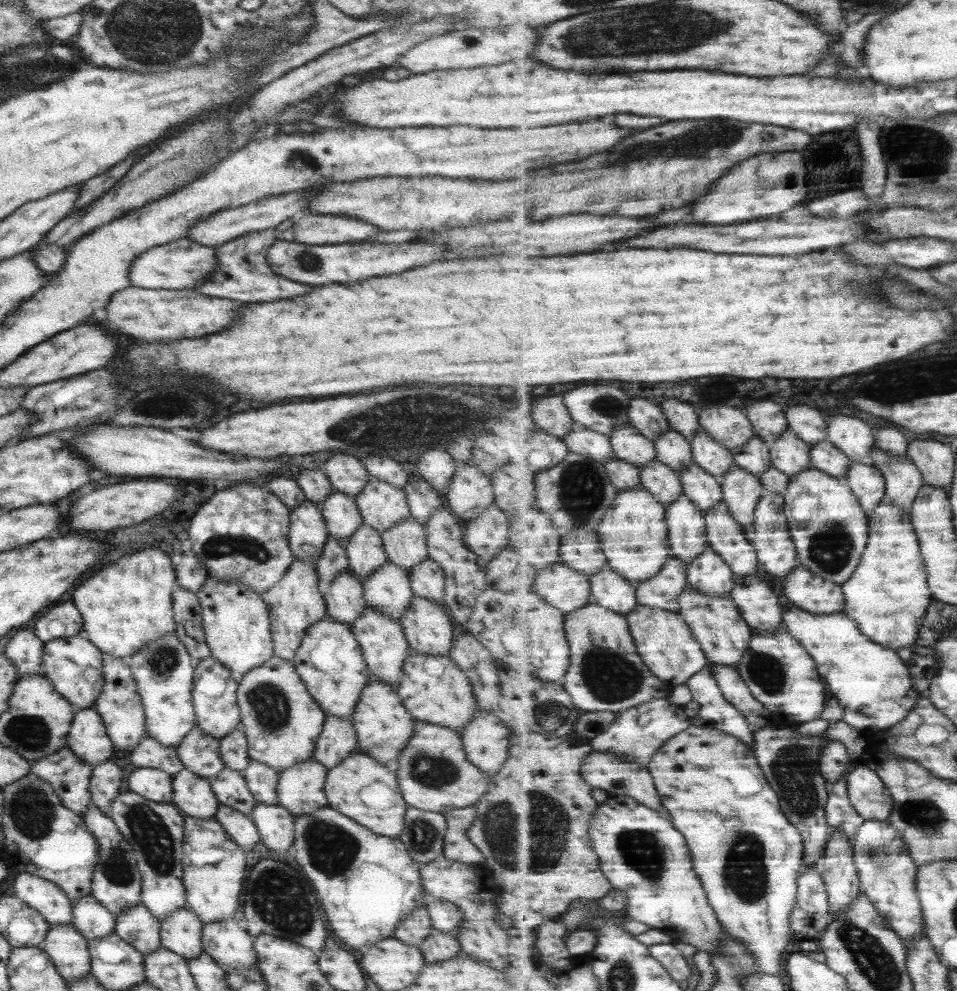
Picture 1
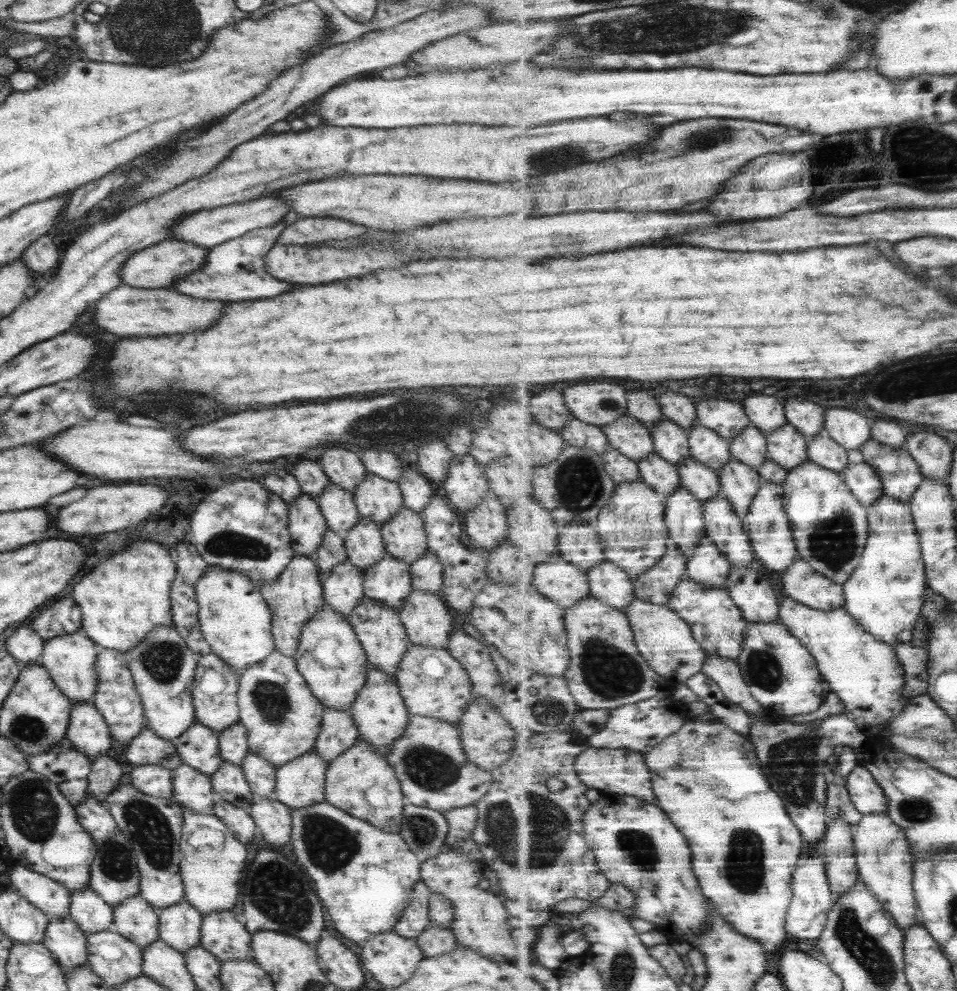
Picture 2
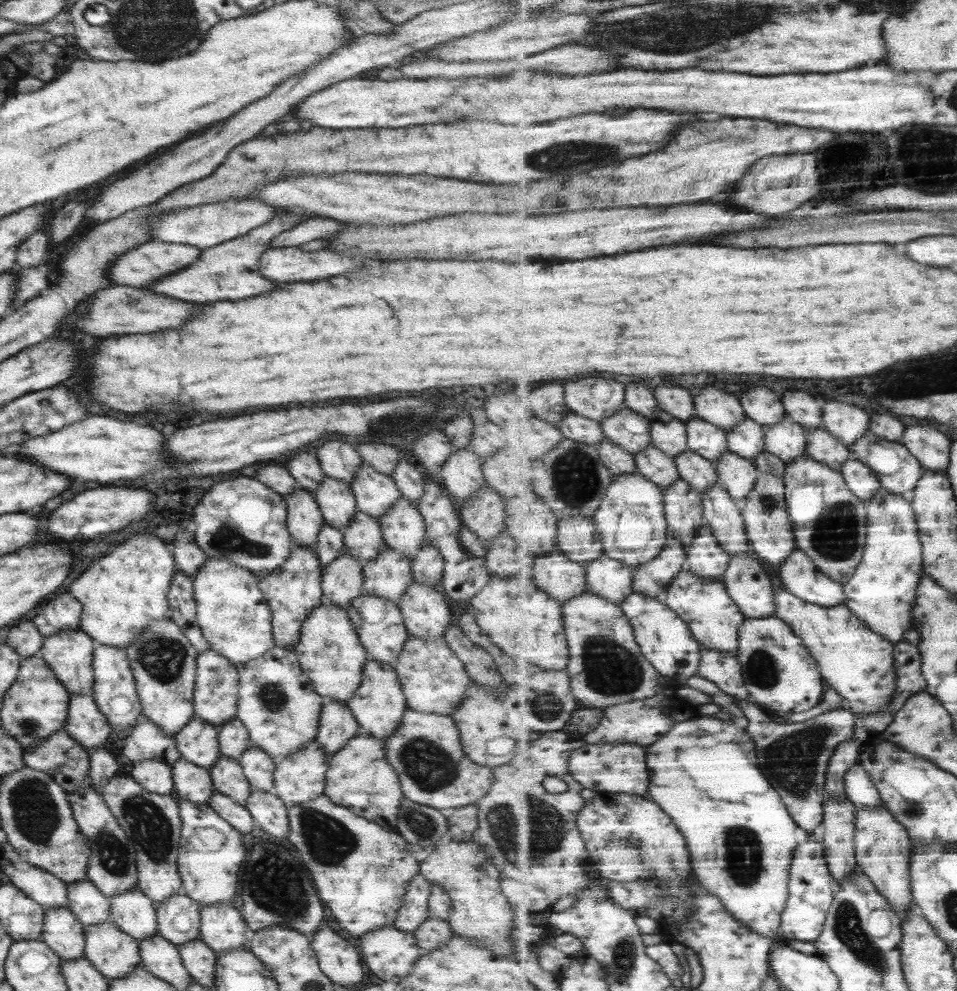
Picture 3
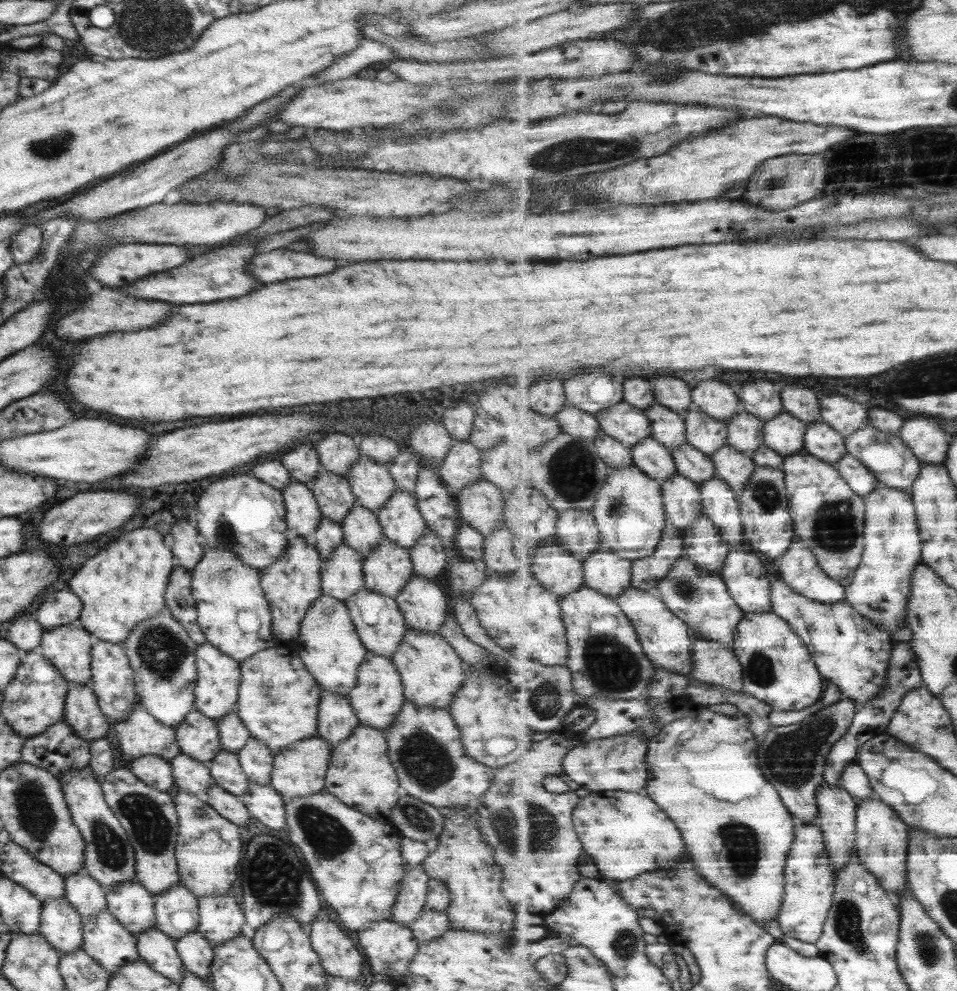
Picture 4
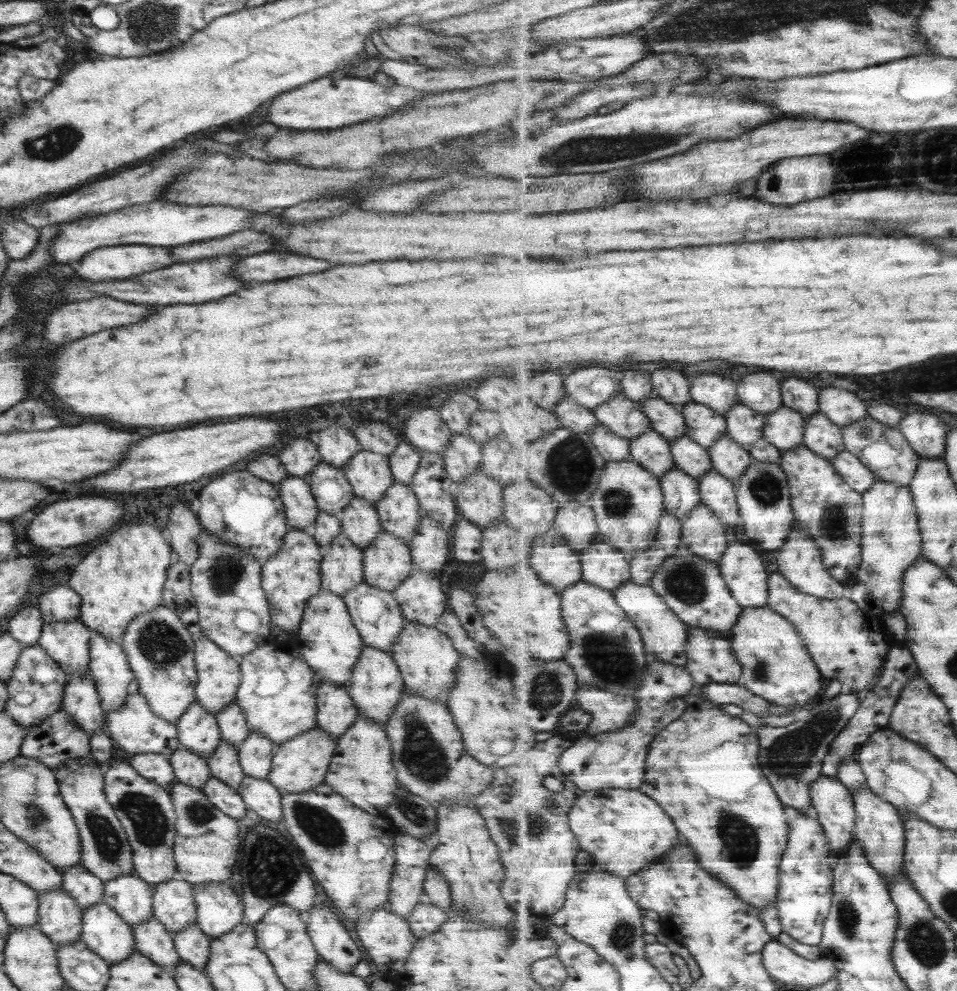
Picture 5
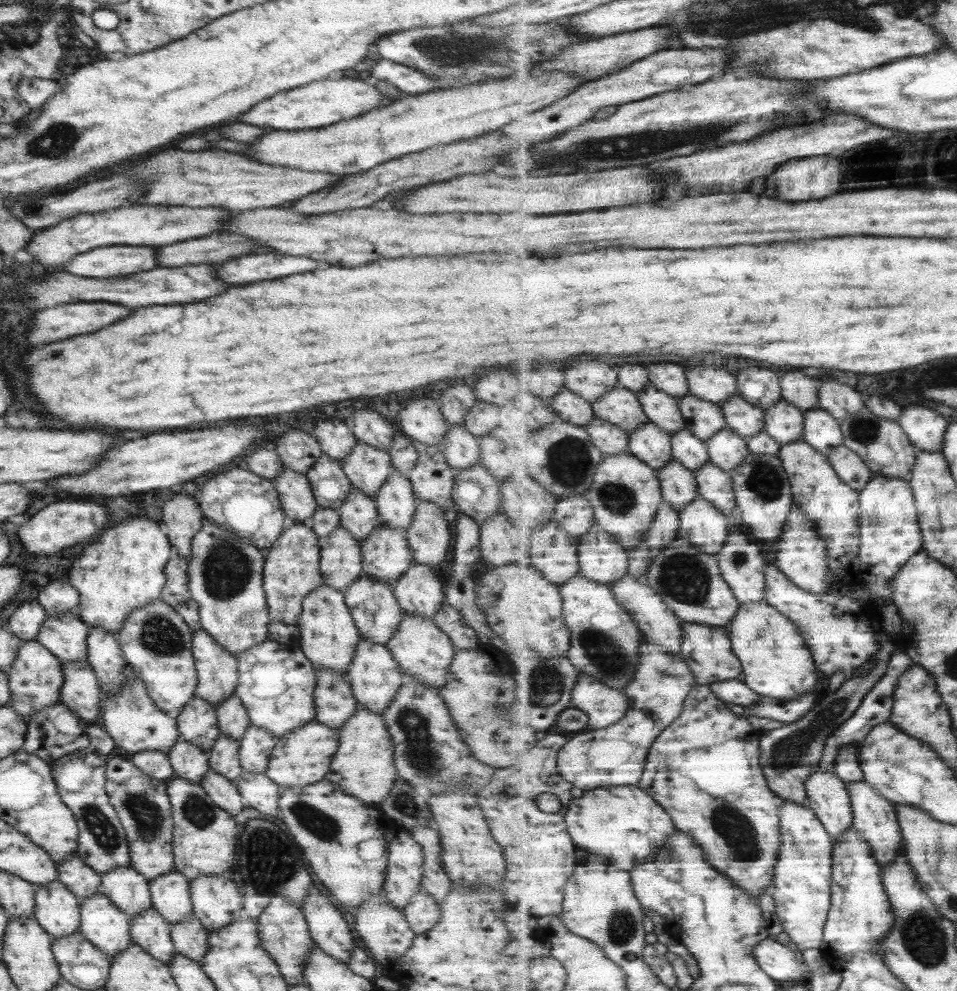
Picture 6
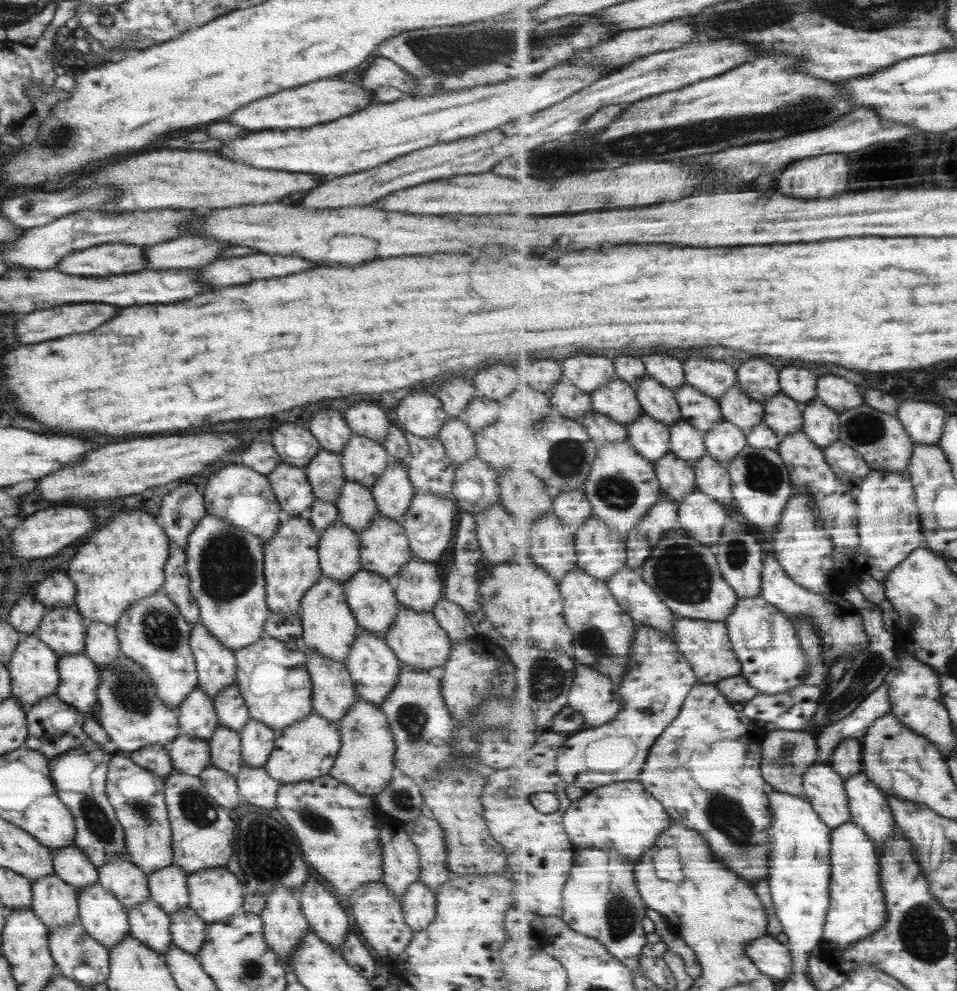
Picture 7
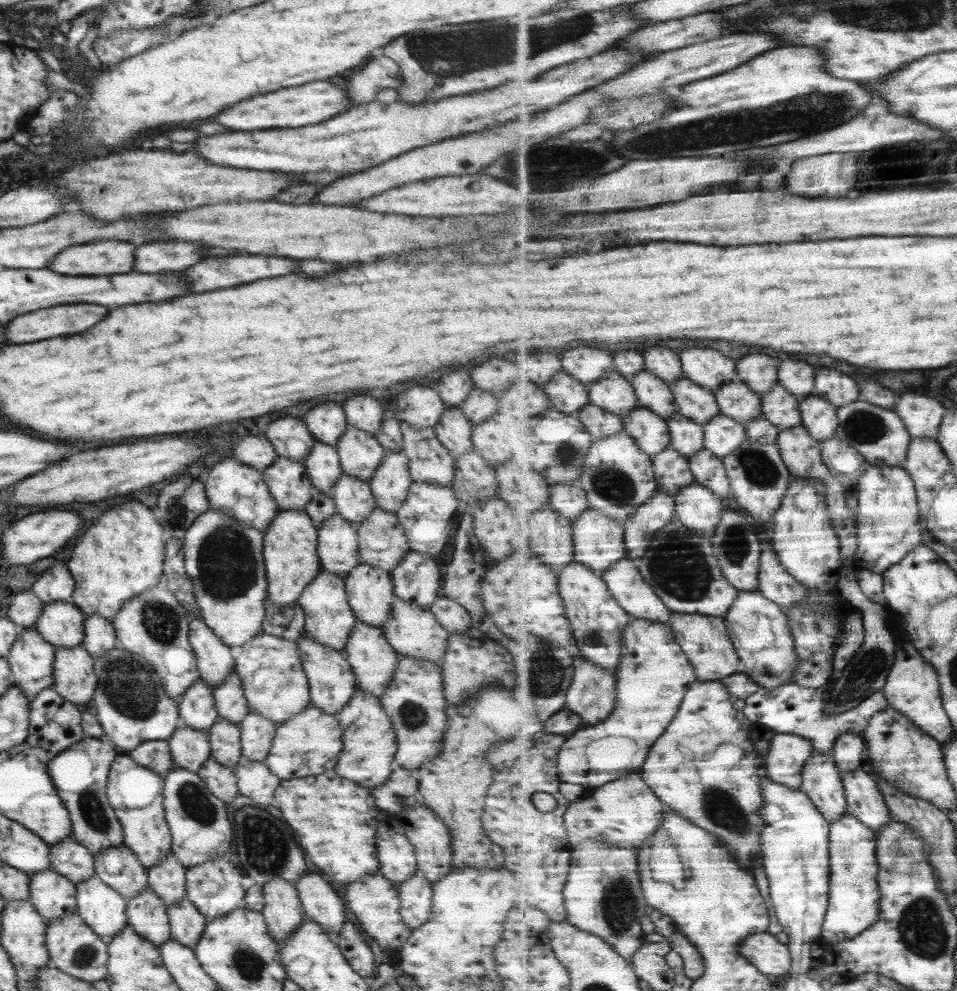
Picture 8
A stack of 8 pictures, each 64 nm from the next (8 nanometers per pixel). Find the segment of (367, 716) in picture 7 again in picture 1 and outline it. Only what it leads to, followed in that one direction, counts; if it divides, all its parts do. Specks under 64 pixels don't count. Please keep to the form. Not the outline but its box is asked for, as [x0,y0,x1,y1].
[325,751,408,838]

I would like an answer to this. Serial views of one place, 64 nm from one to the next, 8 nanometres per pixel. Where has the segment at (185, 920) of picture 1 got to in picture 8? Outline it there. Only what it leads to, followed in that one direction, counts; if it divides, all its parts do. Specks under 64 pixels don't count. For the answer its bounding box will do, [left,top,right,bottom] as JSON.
[147,851,187,907]

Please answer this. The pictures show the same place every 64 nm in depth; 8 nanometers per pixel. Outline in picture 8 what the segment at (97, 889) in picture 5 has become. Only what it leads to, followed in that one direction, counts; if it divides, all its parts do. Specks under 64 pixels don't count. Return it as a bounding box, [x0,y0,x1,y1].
[49,837,95,885]

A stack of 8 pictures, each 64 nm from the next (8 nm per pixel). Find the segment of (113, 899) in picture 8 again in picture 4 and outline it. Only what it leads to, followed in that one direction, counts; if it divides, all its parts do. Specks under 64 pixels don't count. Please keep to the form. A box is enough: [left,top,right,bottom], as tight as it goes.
[83,908,139,974]

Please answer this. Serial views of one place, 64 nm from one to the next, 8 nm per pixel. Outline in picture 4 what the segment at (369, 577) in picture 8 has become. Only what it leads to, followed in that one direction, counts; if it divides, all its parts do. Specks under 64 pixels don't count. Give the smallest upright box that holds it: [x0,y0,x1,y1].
[345,587,408,659]

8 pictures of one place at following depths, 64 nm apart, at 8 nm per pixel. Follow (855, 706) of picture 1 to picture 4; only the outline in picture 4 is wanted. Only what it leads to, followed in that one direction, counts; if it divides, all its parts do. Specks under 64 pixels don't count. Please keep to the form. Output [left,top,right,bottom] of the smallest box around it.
[773,577,896,710]

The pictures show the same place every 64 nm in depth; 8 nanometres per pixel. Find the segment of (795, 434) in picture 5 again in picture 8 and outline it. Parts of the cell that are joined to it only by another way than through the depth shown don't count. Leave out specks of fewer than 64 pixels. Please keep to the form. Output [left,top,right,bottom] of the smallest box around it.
[763,383,803,431]

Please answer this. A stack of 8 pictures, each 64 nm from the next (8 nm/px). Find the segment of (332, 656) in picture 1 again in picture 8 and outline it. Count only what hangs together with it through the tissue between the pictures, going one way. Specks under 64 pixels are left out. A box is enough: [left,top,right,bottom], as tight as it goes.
[297,568,357,652]

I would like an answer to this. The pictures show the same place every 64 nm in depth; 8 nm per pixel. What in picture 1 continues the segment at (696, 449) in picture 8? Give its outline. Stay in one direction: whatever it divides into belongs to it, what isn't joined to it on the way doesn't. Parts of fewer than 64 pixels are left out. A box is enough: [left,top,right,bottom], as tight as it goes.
[682,463,725,514]

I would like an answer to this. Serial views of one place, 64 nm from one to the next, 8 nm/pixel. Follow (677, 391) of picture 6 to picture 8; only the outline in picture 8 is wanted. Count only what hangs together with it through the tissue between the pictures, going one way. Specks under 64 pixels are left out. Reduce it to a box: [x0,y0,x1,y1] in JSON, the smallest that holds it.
[644,346,685,385]

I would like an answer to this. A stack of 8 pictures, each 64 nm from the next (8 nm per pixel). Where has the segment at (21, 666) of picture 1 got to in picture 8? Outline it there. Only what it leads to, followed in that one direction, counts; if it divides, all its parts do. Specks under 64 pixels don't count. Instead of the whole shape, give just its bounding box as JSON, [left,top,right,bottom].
[7,589,43,628]

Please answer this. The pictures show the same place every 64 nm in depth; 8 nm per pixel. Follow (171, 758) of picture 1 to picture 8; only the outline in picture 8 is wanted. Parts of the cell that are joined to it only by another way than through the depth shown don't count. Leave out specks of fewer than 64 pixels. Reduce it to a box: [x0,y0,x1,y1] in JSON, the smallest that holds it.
[90,645,180,750]

